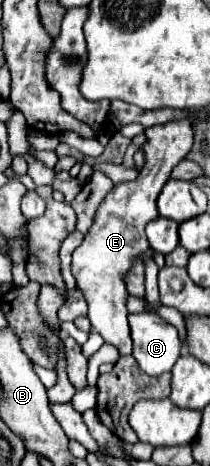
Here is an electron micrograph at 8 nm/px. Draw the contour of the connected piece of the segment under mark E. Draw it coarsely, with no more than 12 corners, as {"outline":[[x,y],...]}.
{"outline":[[187,119],[145,129],[145,165],[101,203],[71,265],[93,329],[133,351],[123,275],[193,147]]}

